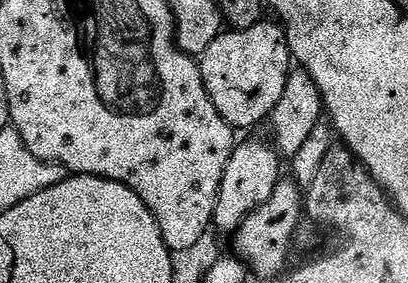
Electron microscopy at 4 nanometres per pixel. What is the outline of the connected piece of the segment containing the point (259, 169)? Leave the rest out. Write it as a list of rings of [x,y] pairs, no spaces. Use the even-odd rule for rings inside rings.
[[[251,138],[248,142],[240,141],[235,151],[229,156],[229,164],[225,164],[225,176],[221,176],[221,188],[217,192],[217,208],[215,209],[214,229],[227,236],[234,235],[241,224],[257,208],[261,208],[273,196],[278,188],[283,166],[281,155],[270,141],[262,142],[259,138]]]

